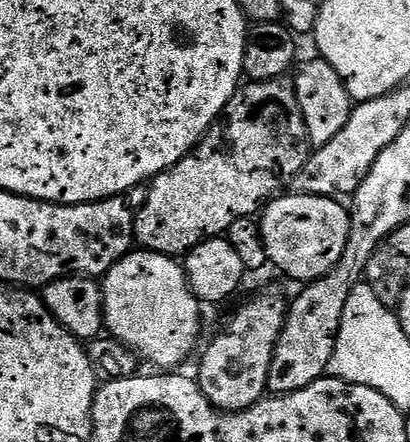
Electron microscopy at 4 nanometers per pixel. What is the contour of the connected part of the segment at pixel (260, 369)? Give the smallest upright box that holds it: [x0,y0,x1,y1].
[196,292,288,412]

